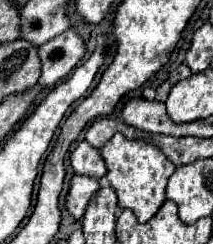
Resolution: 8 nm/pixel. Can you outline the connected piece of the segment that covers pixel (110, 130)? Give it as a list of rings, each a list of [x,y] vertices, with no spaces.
[[[102,117],[102,119],[96,119],[90,127],[88,127],[88,131],[86,131],[86,141],[92,145],[92,147],[96,147],[96,149],[100,149],[114,133],[124,133],[128,139],[134,139],[136,137],[136,129],[134,127],[130,127],[130,125],[126,125],[126,123],[122,123],[122,121],[118,121],[118,119],[108,119],[108,117]]]

